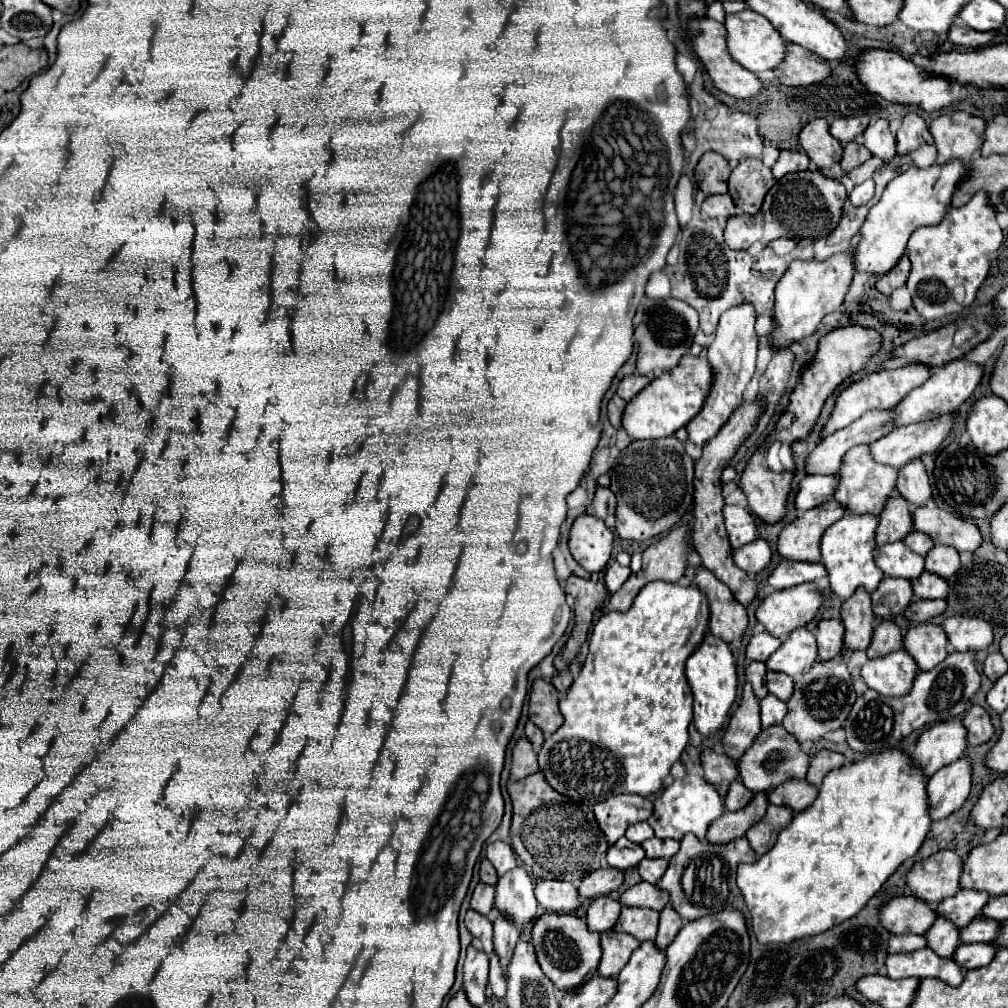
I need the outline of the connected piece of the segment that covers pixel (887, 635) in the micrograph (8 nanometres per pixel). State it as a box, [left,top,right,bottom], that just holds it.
[868,619,902,657]

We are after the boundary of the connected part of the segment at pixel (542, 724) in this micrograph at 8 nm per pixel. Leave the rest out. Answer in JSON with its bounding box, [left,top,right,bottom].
[528,679,562,737]

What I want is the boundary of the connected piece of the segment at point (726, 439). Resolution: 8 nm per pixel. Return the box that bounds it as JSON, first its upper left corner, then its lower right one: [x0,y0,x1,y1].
[692,401,760,605]

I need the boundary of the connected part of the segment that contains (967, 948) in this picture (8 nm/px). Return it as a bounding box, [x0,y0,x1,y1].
[952,943,996,969]

